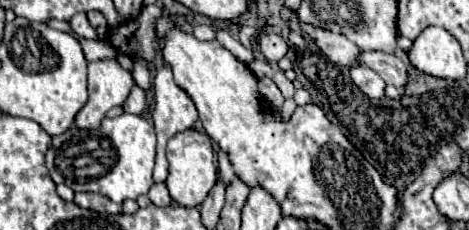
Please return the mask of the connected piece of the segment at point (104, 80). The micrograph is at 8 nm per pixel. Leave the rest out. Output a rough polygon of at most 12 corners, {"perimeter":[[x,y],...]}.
{"perimeter":[[116,59],[88,63],[78,129],[98,129],[122,105],[132,75]]}

